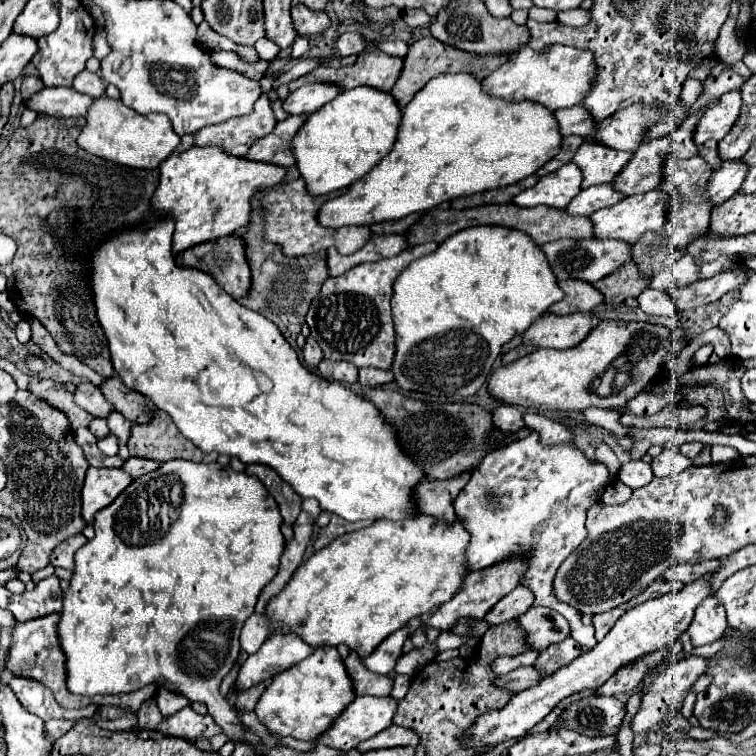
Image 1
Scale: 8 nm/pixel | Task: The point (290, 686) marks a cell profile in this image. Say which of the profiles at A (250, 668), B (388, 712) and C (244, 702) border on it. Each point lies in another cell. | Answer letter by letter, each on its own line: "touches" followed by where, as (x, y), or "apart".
A: touches (291, 665)
B: touches (335, 719)
C: touches (259, 697)

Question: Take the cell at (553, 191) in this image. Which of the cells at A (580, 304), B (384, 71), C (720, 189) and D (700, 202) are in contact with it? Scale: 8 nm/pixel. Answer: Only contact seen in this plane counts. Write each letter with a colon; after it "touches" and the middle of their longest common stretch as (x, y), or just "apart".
A: apart
B: apart
C: apart
D: apart

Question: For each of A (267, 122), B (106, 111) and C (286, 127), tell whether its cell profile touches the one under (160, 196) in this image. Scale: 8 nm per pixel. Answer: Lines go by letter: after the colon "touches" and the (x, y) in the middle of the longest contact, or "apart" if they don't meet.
A: touches (221, 148)
B: touches (166, 159)
C: touches (266, 162)

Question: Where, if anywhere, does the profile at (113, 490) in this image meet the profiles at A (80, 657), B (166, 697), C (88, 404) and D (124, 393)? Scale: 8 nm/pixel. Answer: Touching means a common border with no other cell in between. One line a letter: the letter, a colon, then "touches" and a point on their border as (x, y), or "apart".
A: touches (111, 501)
B: apart
C: apart
D: apart

